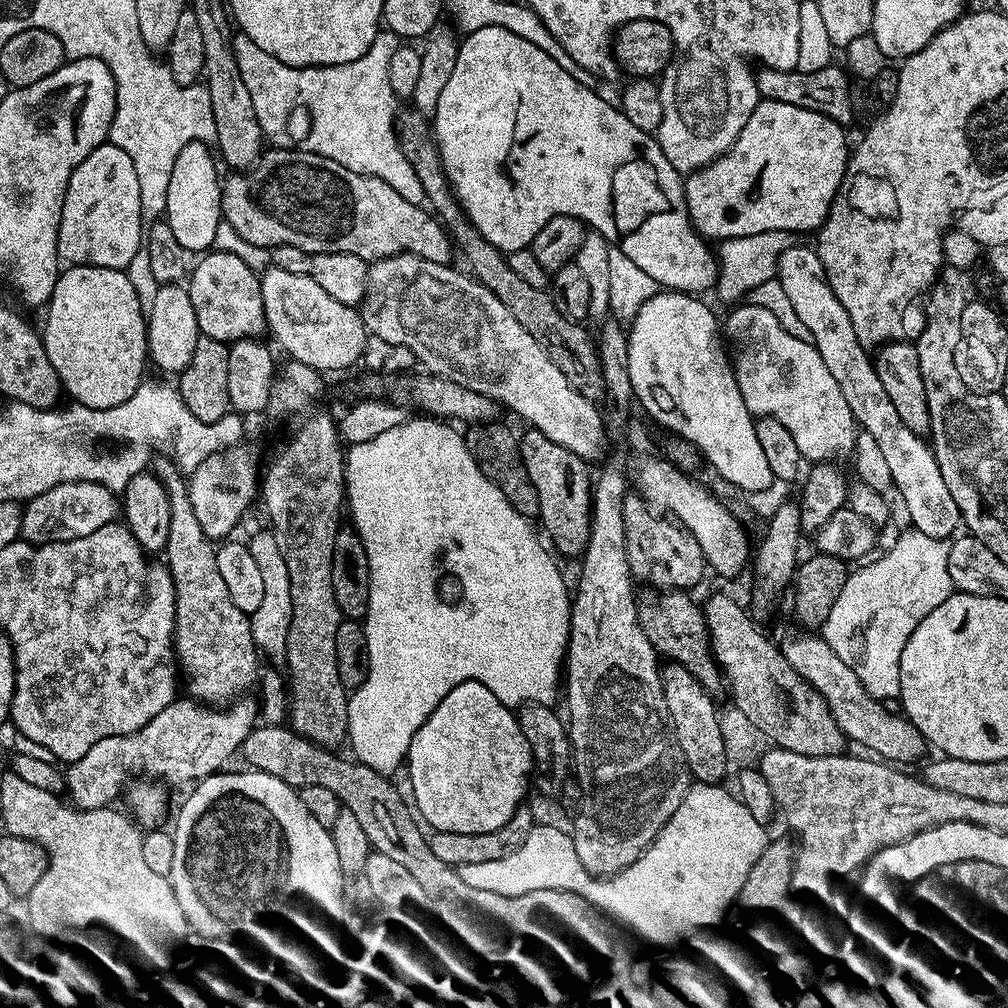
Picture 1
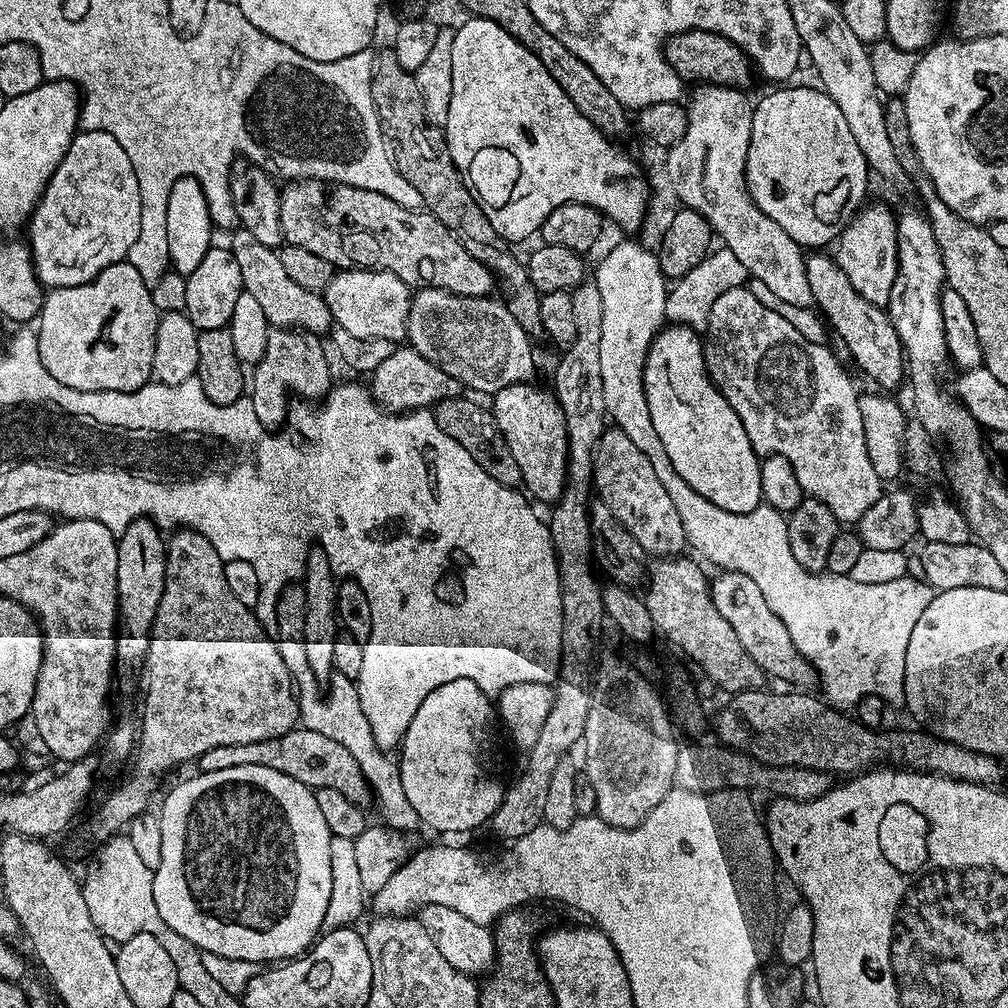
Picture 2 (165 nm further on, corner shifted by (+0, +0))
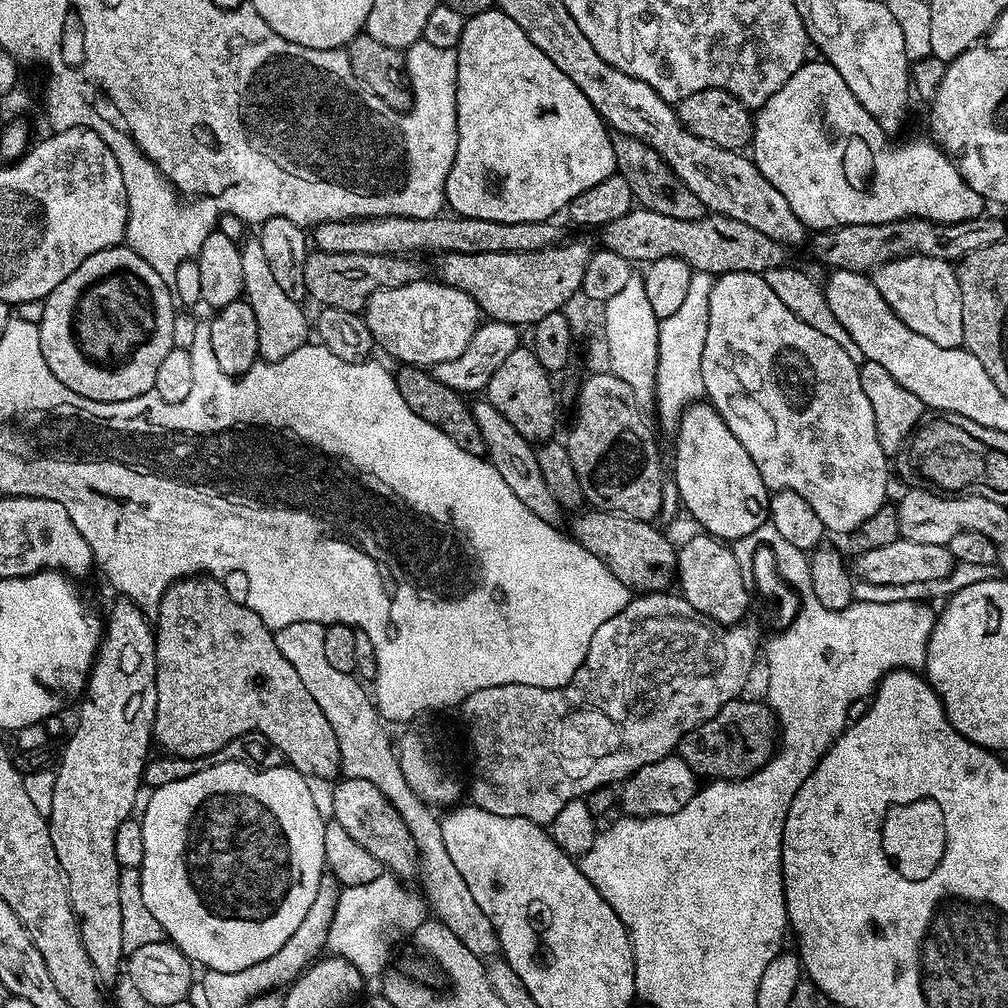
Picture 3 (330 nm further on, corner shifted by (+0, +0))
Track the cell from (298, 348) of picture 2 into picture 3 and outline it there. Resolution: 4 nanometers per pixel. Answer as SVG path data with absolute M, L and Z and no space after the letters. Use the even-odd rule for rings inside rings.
M245 239L240 244L240 253L242 254L242 282L244 283L243 299L247 300L254 310L254 319L258 321L259 359L264 362L284 360L286 354L294 354L294 350L309 343L310 316L300 309L301 301L287 297L285 291L277 285L259 240Z

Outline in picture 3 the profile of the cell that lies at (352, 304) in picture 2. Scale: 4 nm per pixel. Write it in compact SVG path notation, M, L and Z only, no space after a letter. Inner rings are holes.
M423 278L408 285L398 286L397 289L380 289L368 299L368 305L362 313L379 351L381 348L382 351L389 352L394 359L401 360L401 365L428 370L433 365L457 358L466 349L471 336L482 323L481 310L474 302L474 298L470 298L470 294L451 288L449 284L432 280Z

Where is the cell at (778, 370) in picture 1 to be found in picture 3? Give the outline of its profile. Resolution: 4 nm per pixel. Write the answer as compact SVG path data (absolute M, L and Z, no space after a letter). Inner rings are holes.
M727 272L725 276L715 277L712 281L710 298L708 299L708 325L706 326L706 342L702 346L702 382L704 383L704 396L707 403L716 409L717 414L726 422L730 434L742 442L746 454L754 462L758 474L762 474L762 482L770 490L784 489L800 494L810 504L815 514L823 522L829 533L843 534L854 530L870 514L885 507L888 496L888 460L889 457L882 450L876 437L876 423L874 422L874 410L870 410L870 398L862 394L862 382L860 370L851 360L846 350L834 342L834 338L826 338L826 334L818 334L812 326L806 326L786 306L782 306L774 290L766 286L763 275L759 272Z

